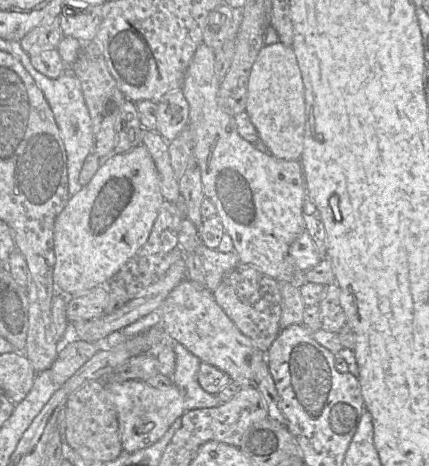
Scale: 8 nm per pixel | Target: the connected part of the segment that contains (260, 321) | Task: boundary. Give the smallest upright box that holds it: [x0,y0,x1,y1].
[213,264,282,353]

